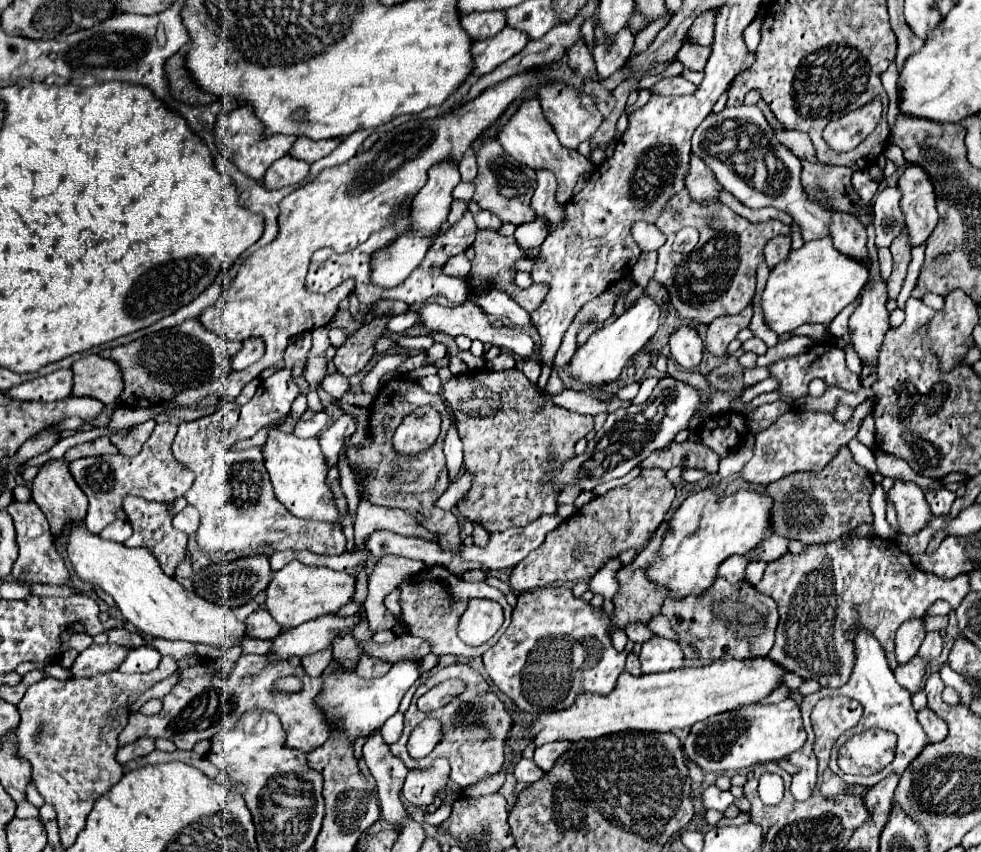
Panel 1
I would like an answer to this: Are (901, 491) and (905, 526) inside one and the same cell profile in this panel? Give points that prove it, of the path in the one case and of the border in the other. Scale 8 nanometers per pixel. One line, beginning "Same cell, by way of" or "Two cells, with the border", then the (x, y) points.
Same cell, by way of (902, 509)

